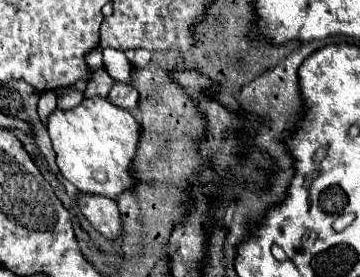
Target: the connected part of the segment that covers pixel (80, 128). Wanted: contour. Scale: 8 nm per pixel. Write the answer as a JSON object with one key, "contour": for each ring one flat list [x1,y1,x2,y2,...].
{"contour":[[107,97,83,99,73,109,55,109,47,117,47,131,53,143,59,171,79,189,91,195,117,199,135,185,131,177,131,159,139,143,139,123,129,111,113,107]]}

